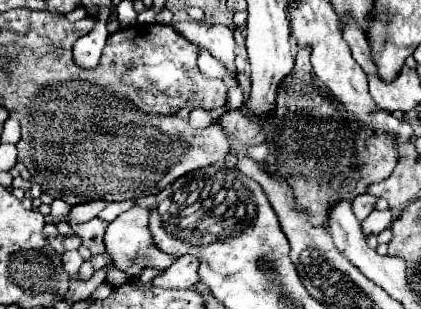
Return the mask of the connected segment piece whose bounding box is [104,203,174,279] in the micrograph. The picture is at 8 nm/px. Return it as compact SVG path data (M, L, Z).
M134 203L132 209L128 209L126 213L120 213L108 227L104 233L104 245L106 245L106 253L112 257L112 267L124 271L130 279L136 279L138 273L146 267L156 267L156 269L166 269L170 267L170 263L174 261L172 255L160 251L154 245L152 233L148 229L148 215L150 215L150 207Z

